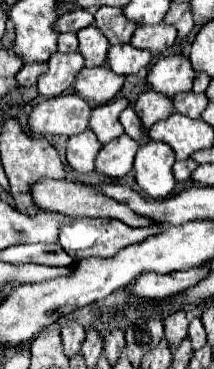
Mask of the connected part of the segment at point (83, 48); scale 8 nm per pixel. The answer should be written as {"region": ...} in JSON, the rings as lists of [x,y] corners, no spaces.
{"region":[[[96,26],[82,28],[76,36],[78,36],[78,52],[84,56],[84,66],[86,68],[102,66],[106,62],[104,58],[110,44],[106,42],[106,38],[102,38],[102,34],[98,34],[98,28]]]}

